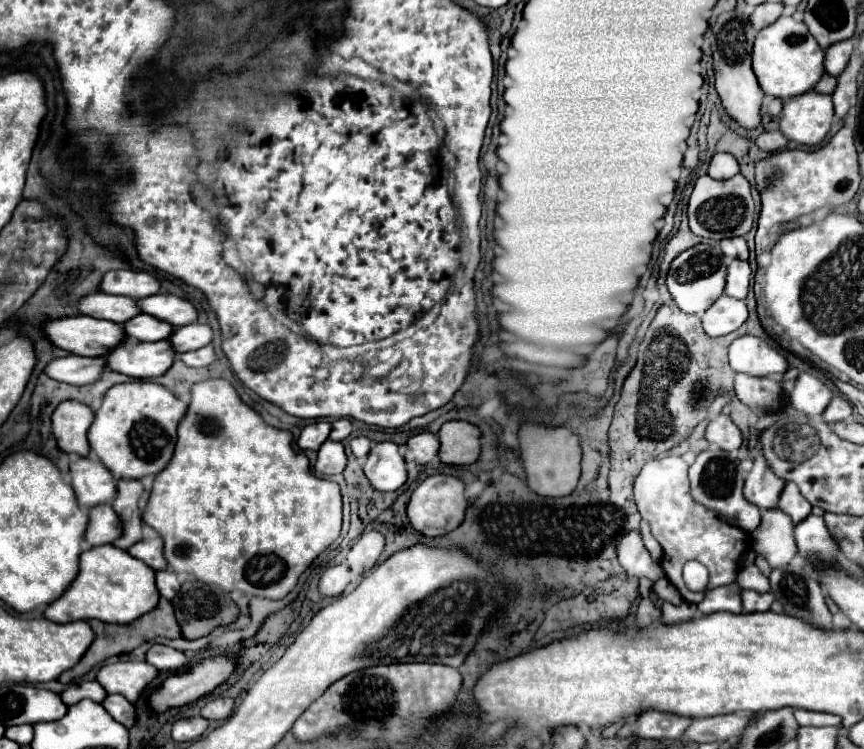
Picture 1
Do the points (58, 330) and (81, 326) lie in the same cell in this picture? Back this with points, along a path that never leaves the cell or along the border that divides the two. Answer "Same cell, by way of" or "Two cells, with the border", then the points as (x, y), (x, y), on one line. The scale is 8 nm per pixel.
Same cell, by way of (69, 324)

